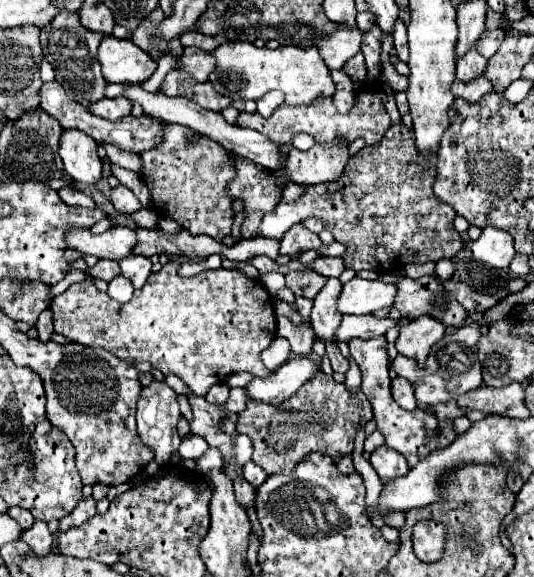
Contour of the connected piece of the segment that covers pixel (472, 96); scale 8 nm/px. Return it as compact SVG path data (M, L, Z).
M481 75L479 79L475 79L471 83L461 83L459 79L455 79L455 83L451 85L451 93L455 97L461 97L461 99L469 101L469 103L477 103L489 91L491 91L491 83L485 75Z

